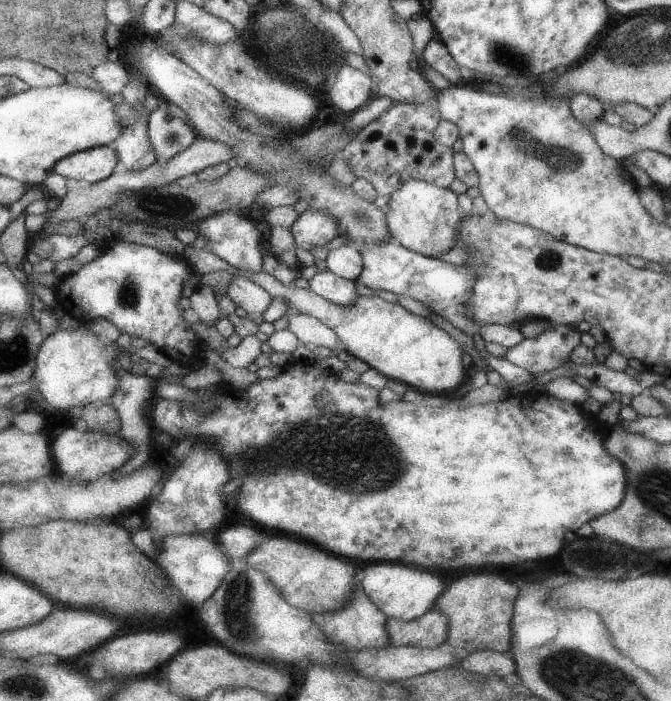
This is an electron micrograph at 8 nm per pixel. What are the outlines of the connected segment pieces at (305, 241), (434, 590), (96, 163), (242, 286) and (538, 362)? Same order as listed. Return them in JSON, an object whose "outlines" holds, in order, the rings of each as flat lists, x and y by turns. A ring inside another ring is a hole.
{"outlines":[[[319,210,301,212,290,230,295,240,295,249,302,249,306,252,323,247,339,234,337,220]],[[373,562,367,564,359,573,360,586,363,594,377,606,377,610,388,618,397,618,403,622,419,618,435,606,437,596,443,592,443,584,437,574,422,570,421,566,400,564,397,562]],[[111,145,97,146,57,160,52,172,78,184,92,184,108,178,117,162]],[[241,274,233,275,227,286,226,296,237,306,240,314,249,317,249,314,263,314,271,298,260,286,253,283]],[[553,325,536,338,524,338,519,344,507,348,502,360,529,372,531,375,563,367,573,348,580,344,576,327]]]}

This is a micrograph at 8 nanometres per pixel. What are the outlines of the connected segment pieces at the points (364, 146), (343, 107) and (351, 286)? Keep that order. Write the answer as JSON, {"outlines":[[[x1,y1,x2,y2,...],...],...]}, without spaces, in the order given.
{"outlines":[[[395,103,358,130,355,138,349,140,335,157,348,164,355,178,369,182,376,195,390,196,403,182,412,179,448,188,456,178,452,166,453,151,442,146,434,136,439,120,437,110,431,105]],[[341,64,329,90,329,102,343,112,355,112,372,98,371,85,365,73]],[[331,271,319,272,307,280,307,283,311,292,339,306,349,306,355,296,358,296,355,292,355,281,337,277]]]}

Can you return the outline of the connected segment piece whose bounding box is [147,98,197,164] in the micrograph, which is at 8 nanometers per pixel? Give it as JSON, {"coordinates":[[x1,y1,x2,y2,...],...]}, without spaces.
{"coordinates":[[164,98,158,99,157,108,147,118,147,135,157,164,165,164,169,158,186,150,197,137,183,120,169,114,168,103]]}

